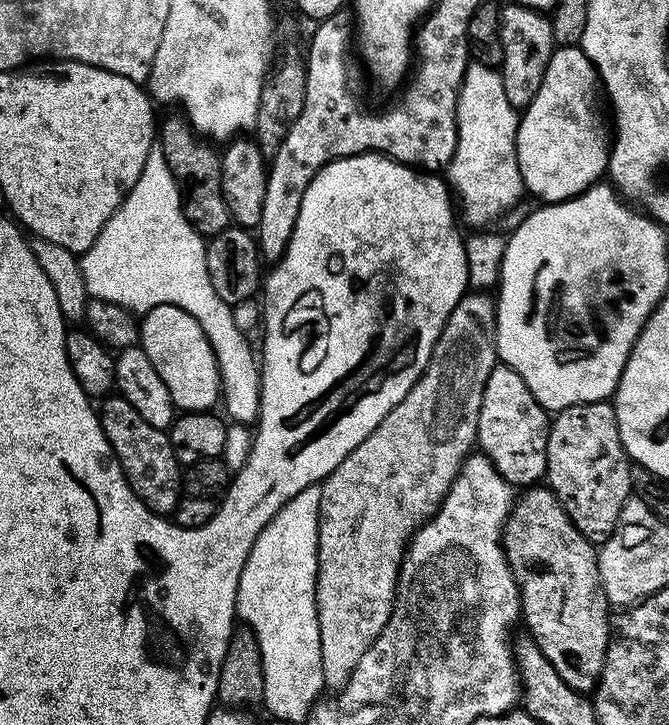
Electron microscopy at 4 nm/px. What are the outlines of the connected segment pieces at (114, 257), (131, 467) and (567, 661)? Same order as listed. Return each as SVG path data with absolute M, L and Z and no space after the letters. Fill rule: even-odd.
M158 146L150 150L146 158L146 166L142 166L142 174L138 174L138 182L124 195L124 201L110 214L106 226L98 234L94 246L90 246L80 256L82 278L86 278L86 290L93 300L114 302L128 309L133 314L149 312L154 306L178 306L186 310L202 326L202 334L210 342L220 367L220 387L222 389L222 408L228 411L227 419L233 424L252 426L260 415L260 369L261 361L252 353L252 344L246 332L238 328L232 313L233 305L222 302L210 286L210 274L206 270L206 240L192 227L182 214L178 186L174 182L174 174L170 174L170 166L166 166L166 158Z
M118 394L109 395L101 404L104 405L98 408L100 425L136 497L152 512L175 513L176 503L182 495L182 466L176 461L167 431L150 426L150 422L146 422L146 418Z
M532 486L521 492L524 493L521 496L519 493L512 505L512 513L504 524L502 543L520 591L522 624L532 631L529 632L531 639L535 640L542 654L546 654L550 666L558 670L558 678L562 678L562 682L576 692L591 693L600 681L610 635L610 605L600 585L597 545L590 543L580 533L578 526L570 522L551 488Z

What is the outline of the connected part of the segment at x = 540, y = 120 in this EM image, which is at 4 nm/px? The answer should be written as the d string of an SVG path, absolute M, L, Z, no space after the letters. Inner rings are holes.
M563 45L553 49L542 86L534 94L534 102L523 109L519 117L520 125L516 131L516 157L524 187L544 204L559 204L562 200L573 200L587 192L607 173L610 151L610 132L604 129L604 120L600 117L600 104L596 101L598 77L596 67L586 58L577 45Z

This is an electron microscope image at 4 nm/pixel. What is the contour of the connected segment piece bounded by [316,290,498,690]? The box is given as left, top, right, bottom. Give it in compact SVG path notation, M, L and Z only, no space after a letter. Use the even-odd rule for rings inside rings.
M472 290L460 299L458 306L454 306L450 318L446 318L446 326L430 354L430 362L426 366L424 373L418 378L418 382L414 382L414 386L408 391L406 398L402 398L402 402L398 402L398 406L394 406L394 410L390 410L390 414L386 414L386 418L382 418L382 422L378 422L378 426L373 432L354 450L350 450L350 454L346 454L346 458L342 458L342 462L338 462L336 469L320 484L322 502L320 503L320 525L318 526L316 613L318 614L325 689L339 690L344 688L354 670L354 666L358 666L358 662L362 662L362 654L366 654L366 650L370 650L370 646L378 638L378 634L382 634L382 630L392 613L392 606L396 603L400 570L409 540L416 533L416 529L429 516L433 516L440 509L440 504L446 498L450 486L454 483L456 477L460 475L460 467L464 465L464 459L477 447L476 431L478 430L478 414L482 410L482 394L486 386L486 378L490 378L490 374L496 367L498 367L496 354L496 302L491 295L488 297L488 294L483 291Z

